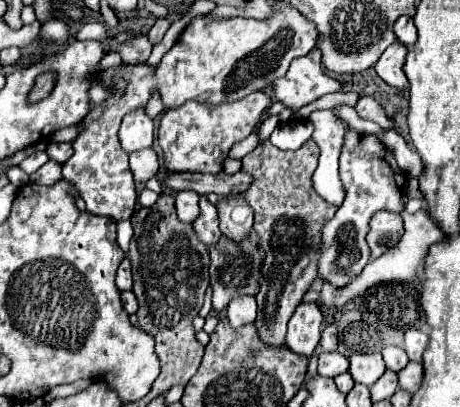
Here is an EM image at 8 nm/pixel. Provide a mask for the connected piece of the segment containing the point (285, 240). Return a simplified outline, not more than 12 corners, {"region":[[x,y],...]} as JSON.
{"region":[[319,147],[241,159],[267,253],[255,327],[285,345],[337,205],[311,187]]}

